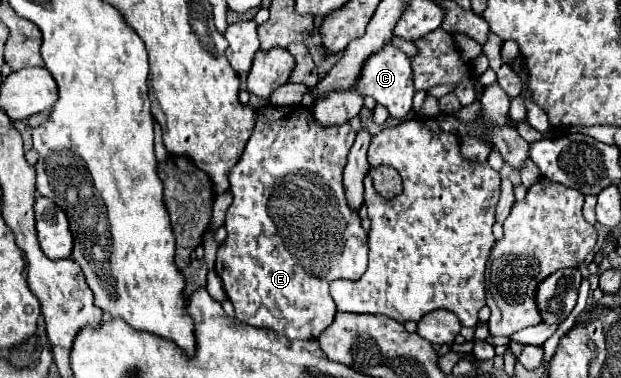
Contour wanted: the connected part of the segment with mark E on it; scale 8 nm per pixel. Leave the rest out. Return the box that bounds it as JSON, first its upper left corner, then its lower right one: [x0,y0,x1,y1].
[215,104,367,340]

